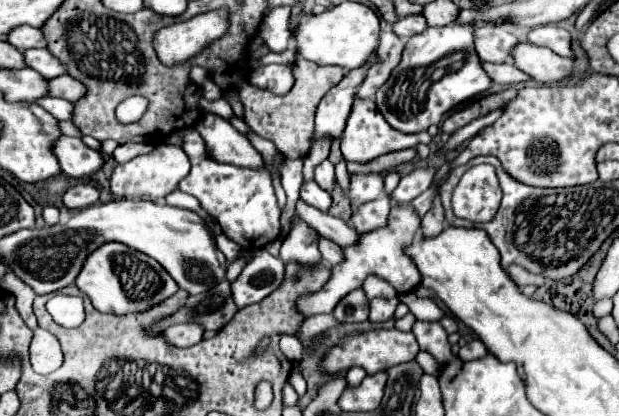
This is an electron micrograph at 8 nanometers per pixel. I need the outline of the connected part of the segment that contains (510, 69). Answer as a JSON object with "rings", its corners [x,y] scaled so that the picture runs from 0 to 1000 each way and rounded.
{"rings":[[[777,149],[780,154],[780,168],[787,173],[787,183],[800,197],[800,202],[809,202],[809,207],[829,207],[829,202],[838,202],[845,192],[851,192],[855,183],[845,178],[842,168],[835,168],[826,149],[809,149],[809,154],[793,154],[793,149]]]}

